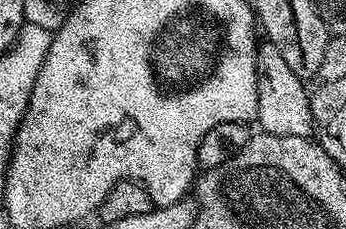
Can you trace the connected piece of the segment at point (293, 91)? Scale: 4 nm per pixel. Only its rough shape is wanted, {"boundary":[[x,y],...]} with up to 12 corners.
{"boundary":[[258,46],[258,115],[268,136],[314,132],[303,77]]}

